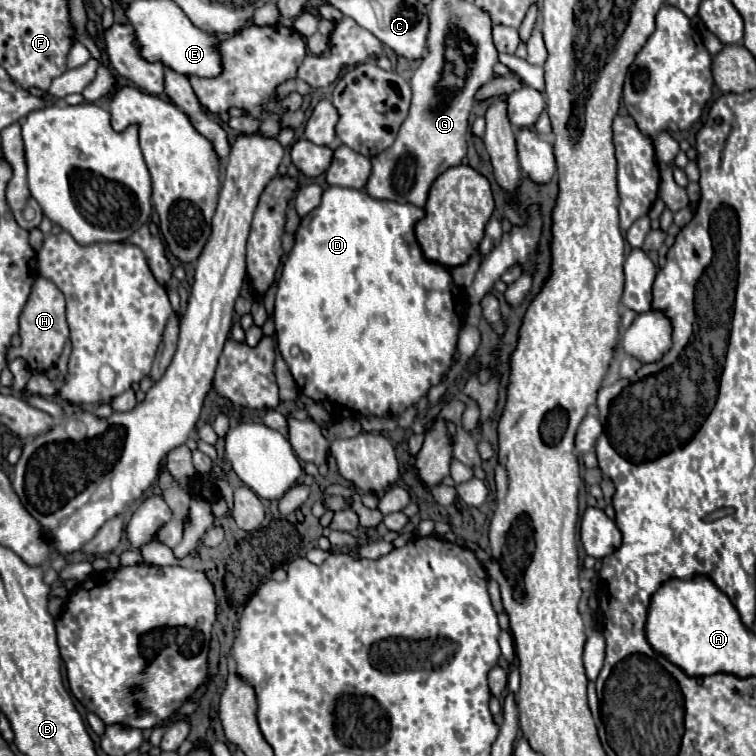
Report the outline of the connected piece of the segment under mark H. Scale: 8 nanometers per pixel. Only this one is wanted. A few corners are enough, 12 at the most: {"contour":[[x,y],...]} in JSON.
{"contour":[[37,276],[21,314],[31,372],[47,372],[69,338],[65,298]]}

